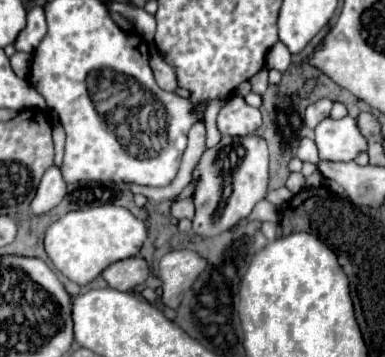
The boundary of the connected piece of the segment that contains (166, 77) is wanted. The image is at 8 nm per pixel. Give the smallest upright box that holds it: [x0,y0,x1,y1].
[150,55,178,91]

